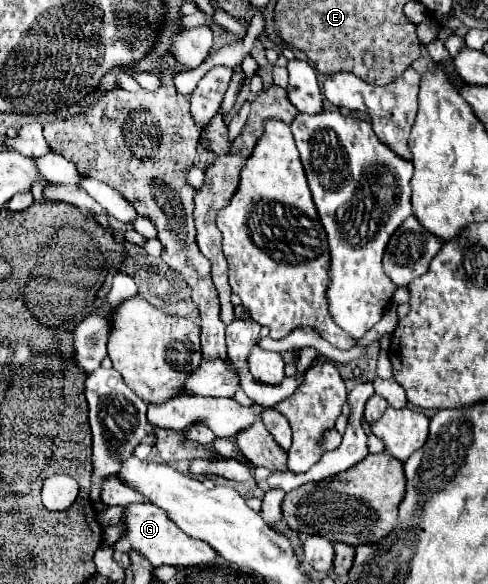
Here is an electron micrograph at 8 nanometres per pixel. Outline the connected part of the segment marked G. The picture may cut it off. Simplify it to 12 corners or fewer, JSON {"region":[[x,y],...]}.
{"region":[[126,507],[116,551],[140,551],[154,567],[214,565],[218,553],[192,539],[164,509]]}

